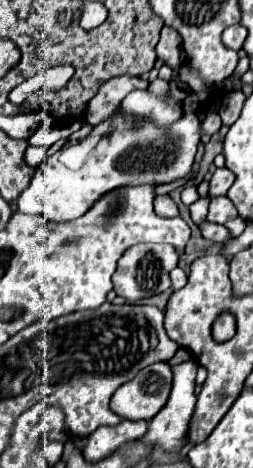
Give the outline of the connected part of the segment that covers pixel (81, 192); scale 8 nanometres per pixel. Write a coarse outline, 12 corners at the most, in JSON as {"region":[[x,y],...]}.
{"region":[[114,111],[44,159],[18,211],[82,217],[192,171],[200,121]]}

